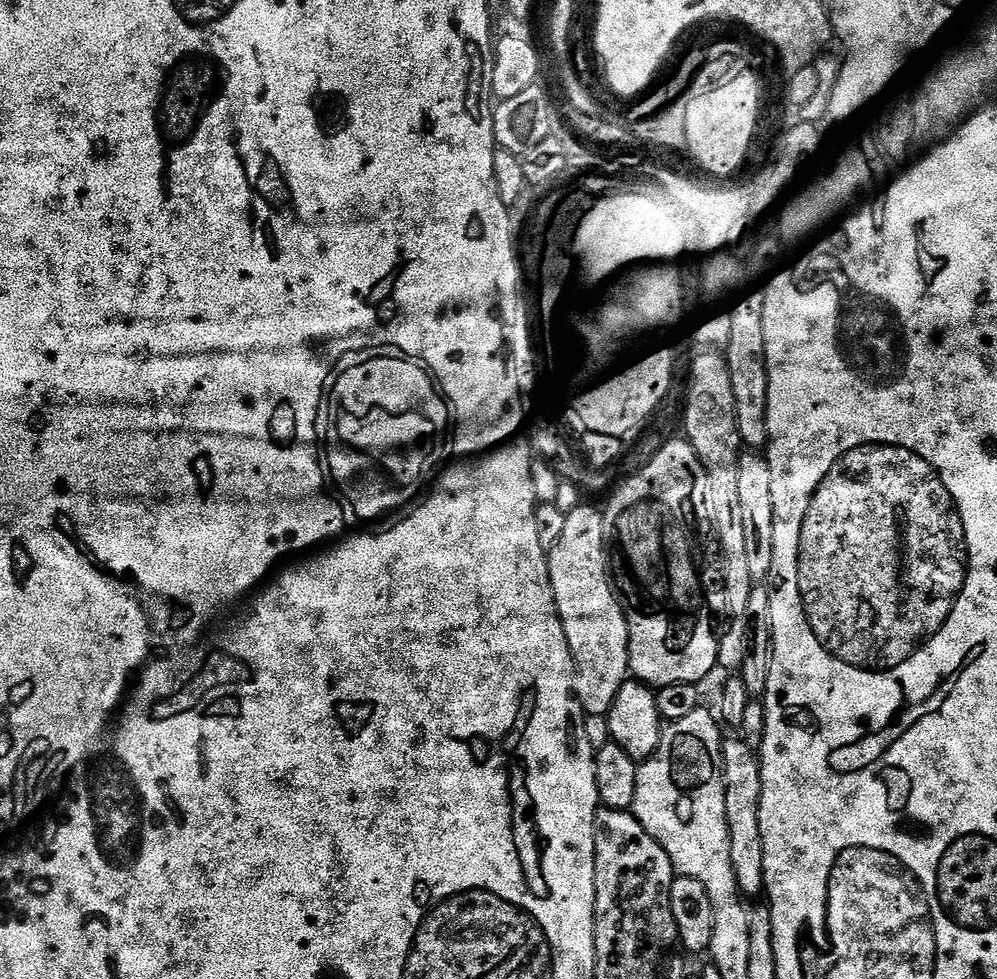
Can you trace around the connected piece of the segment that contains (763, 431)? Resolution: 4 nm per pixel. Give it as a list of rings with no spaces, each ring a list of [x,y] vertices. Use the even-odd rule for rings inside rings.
[[[763,295],[748,296],[739,301],[732,318],[732,341],[726,346],[730,382],[734,386],[734,402],[740,442],[745,449],[760,450],[768,439],[768,367],[764,361],[764,306]]]

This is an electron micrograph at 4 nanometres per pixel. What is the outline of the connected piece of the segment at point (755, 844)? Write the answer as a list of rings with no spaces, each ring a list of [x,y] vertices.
[[[743,738],[725,739],[720,745],[724,763],[726,790],[726,822],[730,830],[730,866],[734,866],[736,881],[745,897],[764,892],[764,855],[760,833],[760,799],[762,798],[762,770],[757,749]]]

